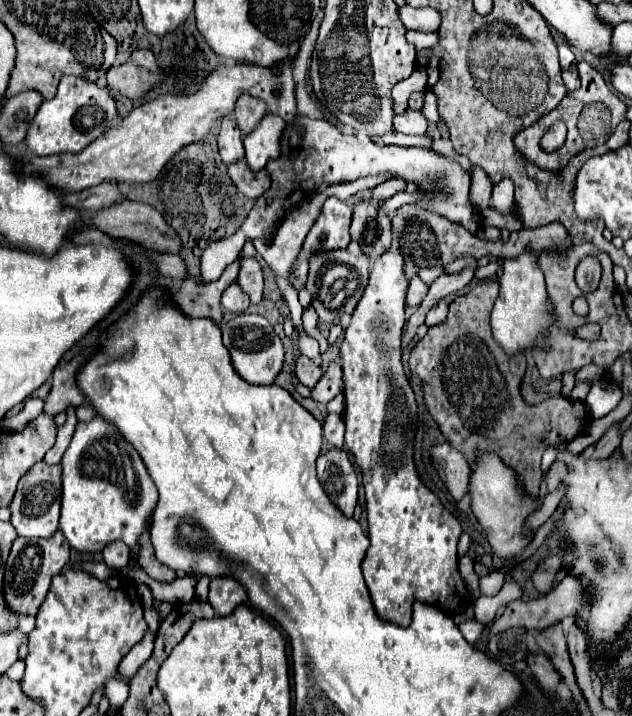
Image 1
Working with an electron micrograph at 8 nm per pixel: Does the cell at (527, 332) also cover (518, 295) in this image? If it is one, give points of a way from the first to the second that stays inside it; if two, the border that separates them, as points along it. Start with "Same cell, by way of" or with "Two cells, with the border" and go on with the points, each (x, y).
Same cell, by way of (523, 314)

